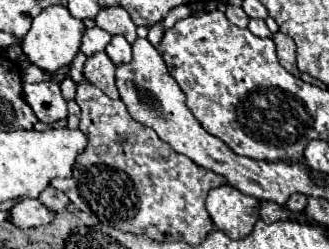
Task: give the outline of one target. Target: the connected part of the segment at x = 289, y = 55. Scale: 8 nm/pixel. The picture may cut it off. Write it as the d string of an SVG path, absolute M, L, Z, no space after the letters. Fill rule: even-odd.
M277 31L273 33L273 41L277 45L277 57L279 57L279 63L291 73L291 75L299 75L299 69L297 69L297 63L295 63L295 43L289 35Z

